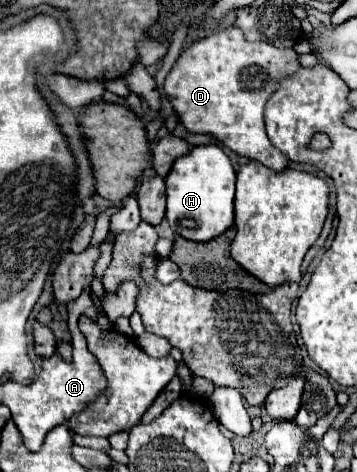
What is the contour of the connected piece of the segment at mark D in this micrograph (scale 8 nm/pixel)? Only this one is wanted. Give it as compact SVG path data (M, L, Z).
M230 26L220 31L214 31L194 44L190 44L182 56L172 66L170 74L164 80L164 90L168 94L168 100L172 102L178 118L182 124L194 132L194 134L212 134L220 144L228 146L240 156L248 156L252 160L262 162L264 166L272 170L284 170L288 168L290 160L284 152L274 150L274 144L266 136L264 126L264 106L270 100L270 96L278 90L280 82L290 78L300 66L298 52L294 48L276 48L266 42L248 42L244 32L236 26Z

